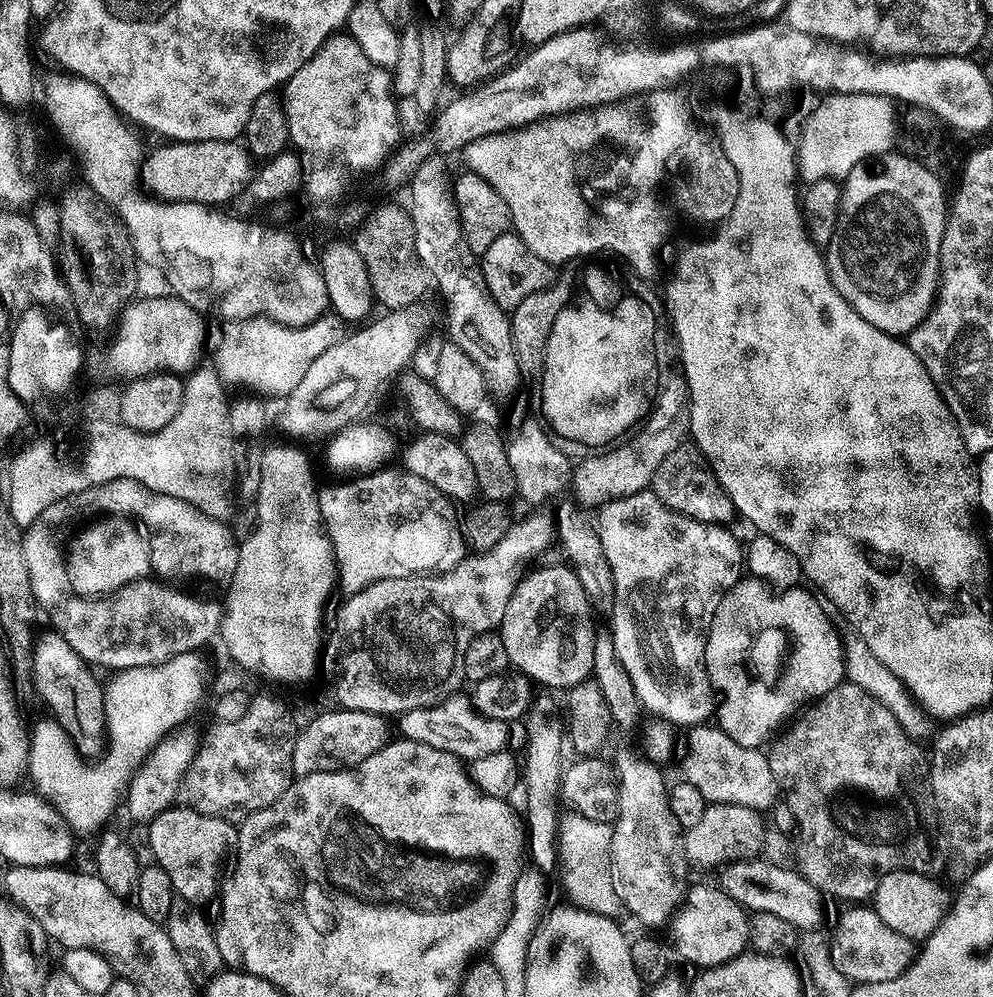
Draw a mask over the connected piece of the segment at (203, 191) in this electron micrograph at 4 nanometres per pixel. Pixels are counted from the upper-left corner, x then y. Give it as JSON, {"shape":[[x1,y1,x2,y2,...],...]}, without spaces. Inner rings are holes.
{"shape":[[181,140,161,145,143,157,139,176,143,191,158,201,220,206,241,195,253,178,253,157,236,140]]}

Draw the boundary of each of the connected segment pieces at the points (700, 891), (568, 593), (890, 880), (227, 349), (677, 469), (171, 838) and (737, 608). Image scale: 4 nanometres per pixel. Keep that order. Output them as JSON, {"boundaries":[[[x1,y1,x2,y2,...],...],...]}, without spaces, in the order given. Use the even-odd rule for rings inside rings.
{"boundaries":[[[693,883,686,893,686,905,676,914,671,923,672,936,676,939,676,952,684,960,697,964,697,969,717,968,723,964,730,963,745,955,749,947,748,921,749,913,730,894,726,894,715,883,696,884]],[[563,567,540,568,532,573,529,571,512,592,510,602,506,606,506,614,498,629,500,640,506,646,509,665,517,673,527,676,529,681,537,685,545,684,548,687,545,689,548,690,556,690,552,688,567,690,578,686,593,675,594,644,598,635,595,620,597,617,586,591,582,588,582,583,571,567]],[[891,872,882,878,876,887,874,910,890,930,910,938,914,942,923,942,944,921,944,915,950,911,954,899,953,893,947,892,939,879,931,875,914,872]],[[325,312,304,327,292,327,279,323,265,315,222,324,220,340,212,366,226,384,260,384,261,393,287,397,306,375,316,358,327,355,331,346,346,335,345,321,333,312]],[[691,442,680,444,678,450,673,450,671,454,666,454,666,458,662,458,662,466,654,470,650,488,667,508,703,524,728,526,731,525,732,519,737,519,734,502,730,502,714,470]],[[173,806,158,814,148,824,149,848,156,864,166,874,174,886,177,897,187,900,189,905,204,906,208,899,217,895,222,884,220,871,224,868,224,859,236,847,237,825,221,817,208,816,191,806]],[[742,578,730,591,718,602,718,610,714,614,714,622,710,626,710,634,706,638,706,670,713,689,718,693,718,727,722,729,734,742,738,742,747,748,760,748,767,745,781,731,785,722,791,721,805,706,817,701,834,686,845,683,846,671,844,662,844,642,841,633,836,633,830,617,824,613,825,605,819,599,811,596,811,591,803,592,803,587,797,586,784,591,773,591,763,580,755,578]]]}

